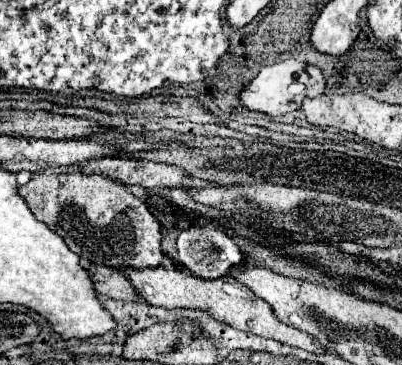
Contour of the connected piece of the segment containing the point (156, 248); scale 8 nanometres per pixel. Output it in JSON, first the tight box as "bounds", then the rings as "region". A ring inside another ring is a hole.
{"bounds":[19,173,163,269],"region":[[[41,173],[31,179],[27,185],[19,187],[21,199],[29,205],[31,213],[53,233],[57,233],[67,247],[79,257],[87,259],[93,265],[103,265],[109,269],[147,269],[155,265],[163,265],[161,251],[161,225],[151,215],[147,205],[131,195],[125,185],[101,177],[101,175],[83,175],[83,173]]]}

